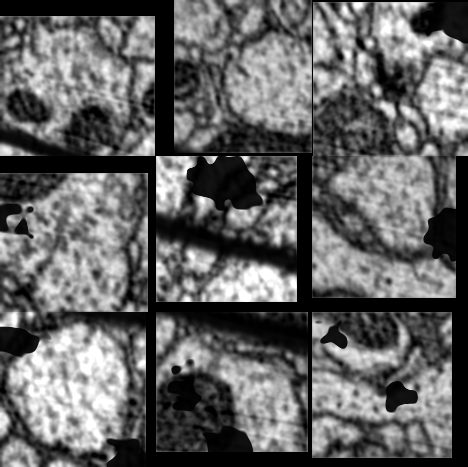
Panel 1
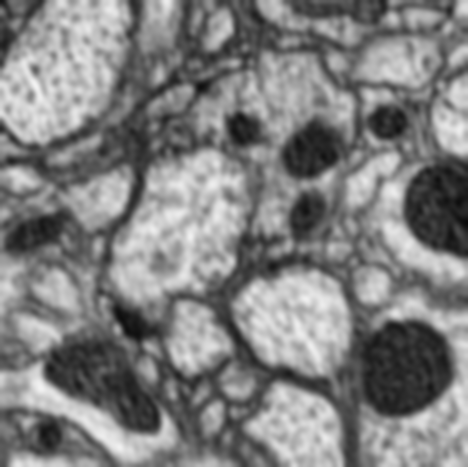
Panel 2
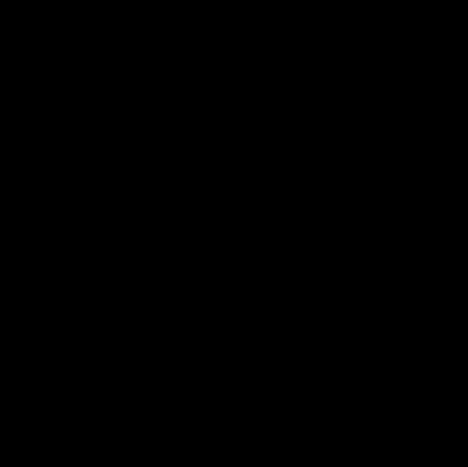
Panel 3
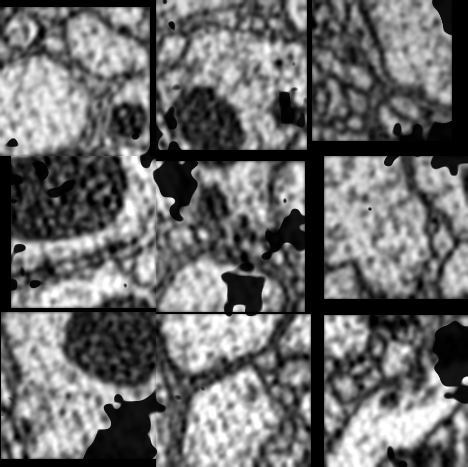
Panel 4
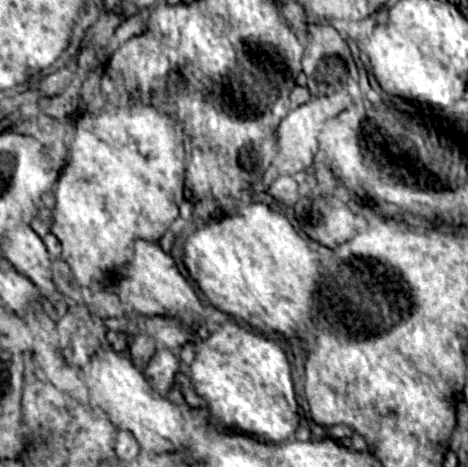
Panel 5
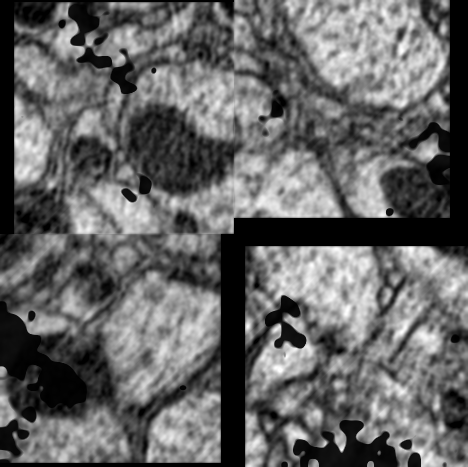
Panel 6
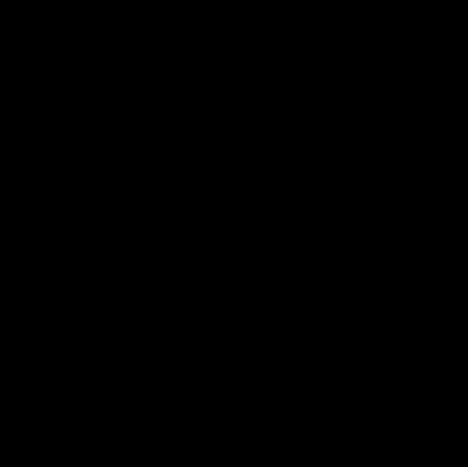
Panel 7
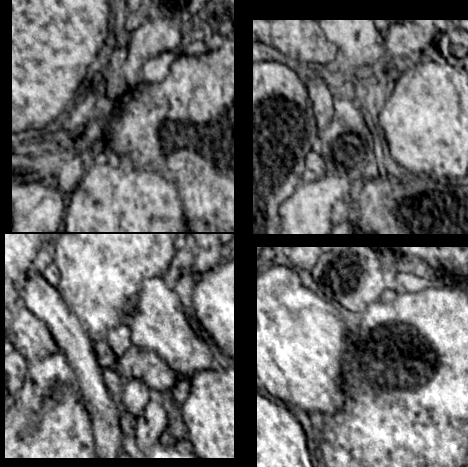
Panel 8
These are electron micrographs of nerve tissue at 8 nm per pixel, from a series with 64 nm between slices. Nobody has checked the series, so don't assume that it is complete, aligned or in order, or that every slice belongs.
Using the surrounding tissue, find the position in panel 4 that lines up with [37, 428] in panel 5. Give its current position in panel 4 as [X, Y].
[454, 466]

